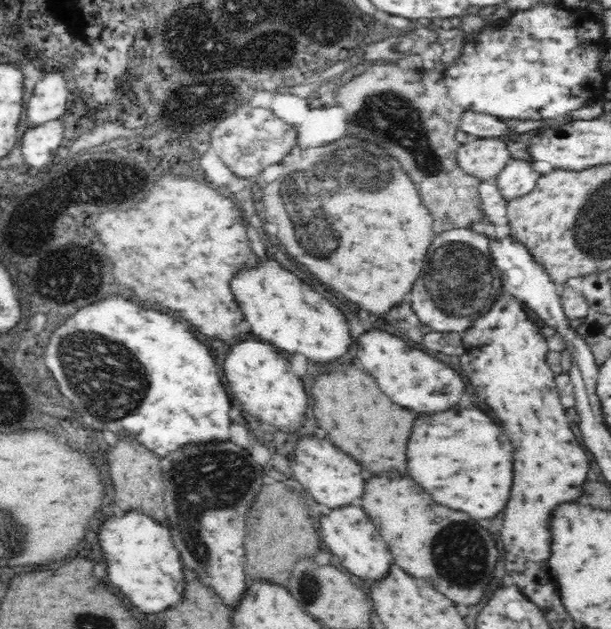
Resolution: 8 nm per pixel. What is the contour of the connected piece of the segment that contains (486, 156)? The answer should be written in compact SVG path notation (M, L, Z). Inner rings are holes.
M470 137L465 145L457 147L455 153L457 165L465 174L474 175L479 181L495 180L499 172L512 158L503 139L500 138L474 138Z

